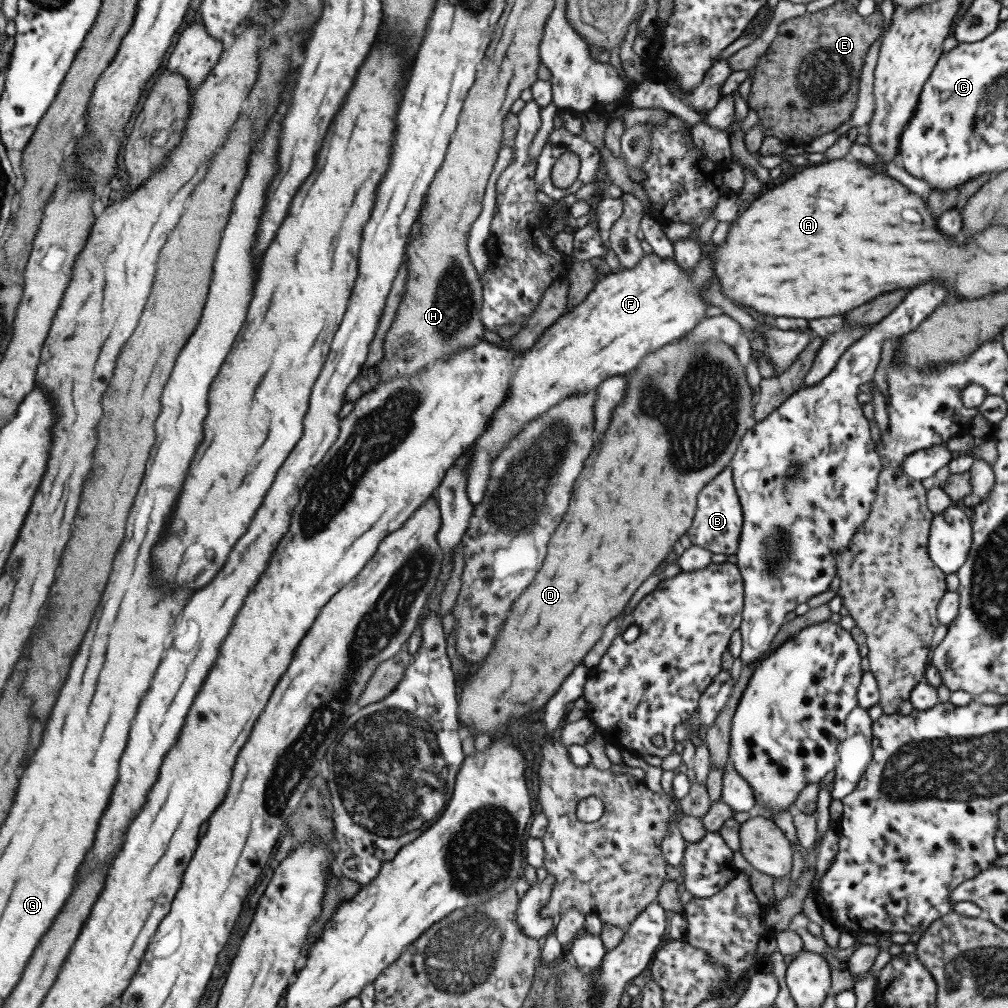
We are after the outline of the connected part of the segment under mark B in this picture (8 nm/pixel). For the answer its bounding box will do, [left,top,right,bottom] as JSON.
[686,467,743,554]

